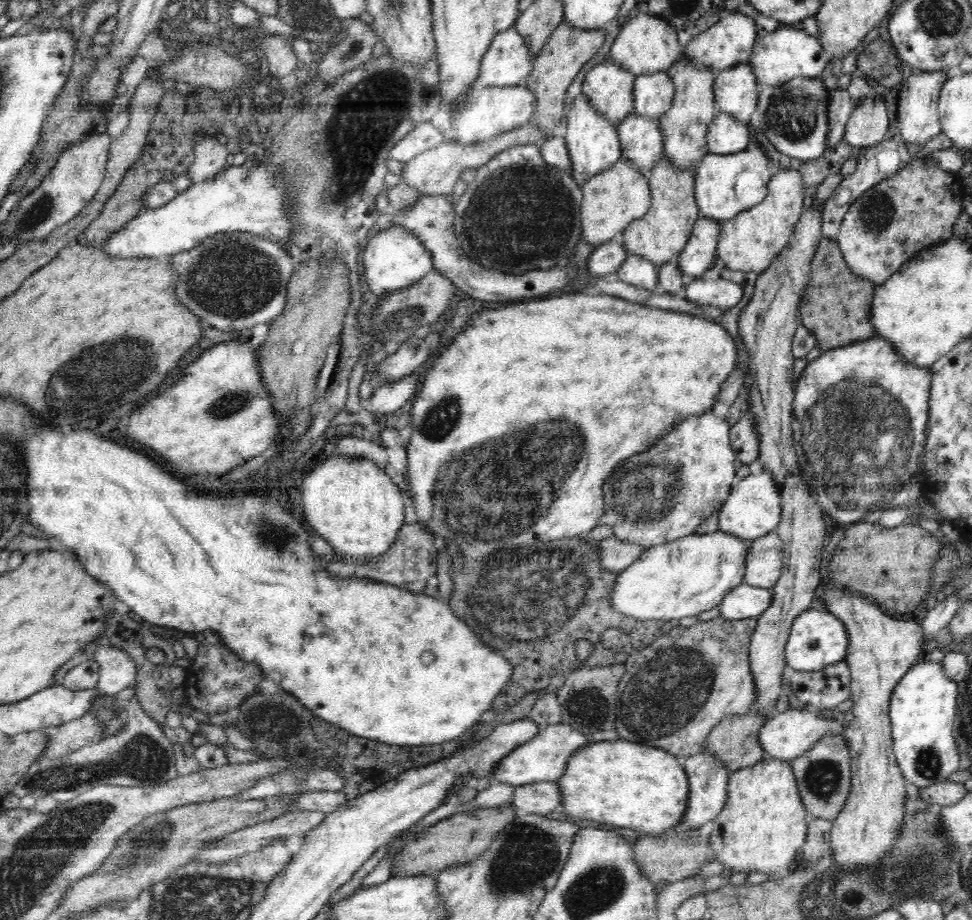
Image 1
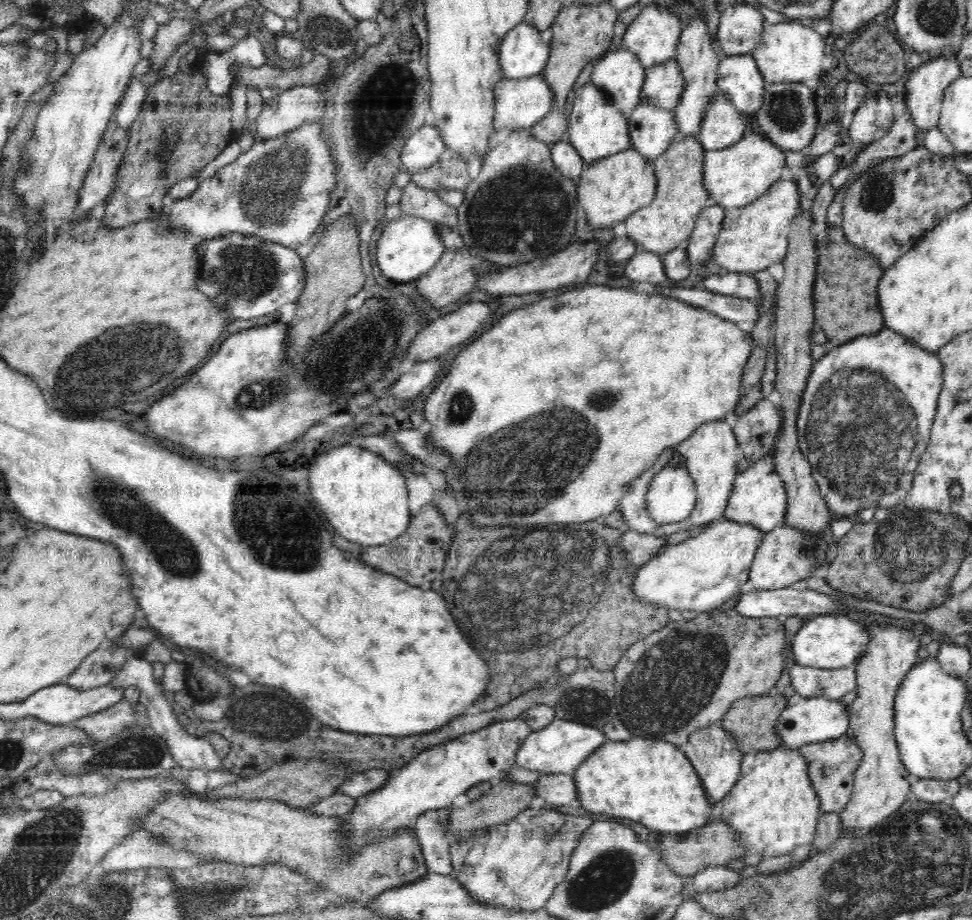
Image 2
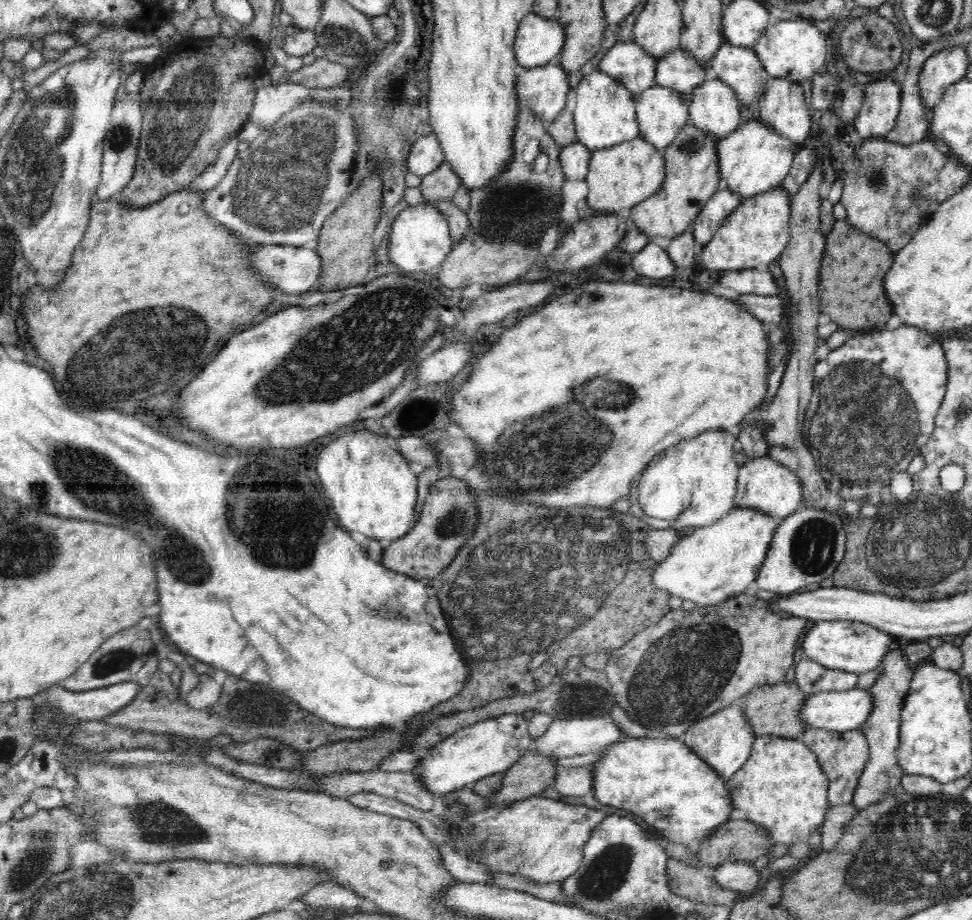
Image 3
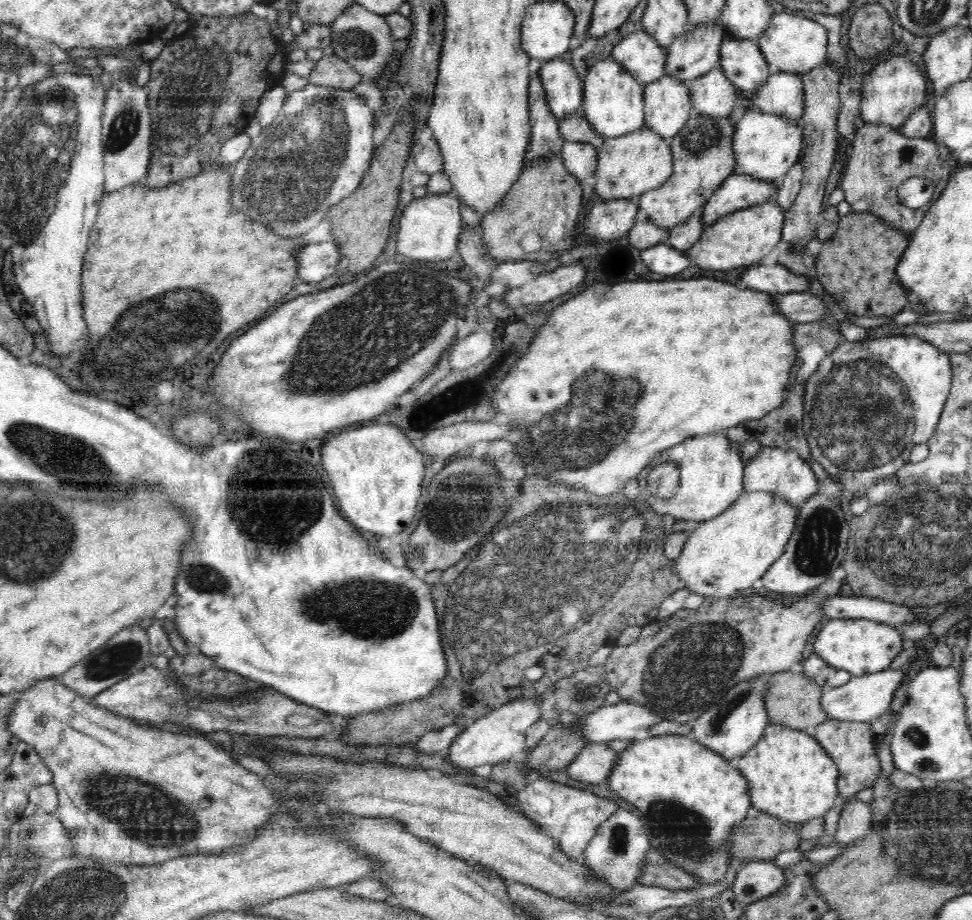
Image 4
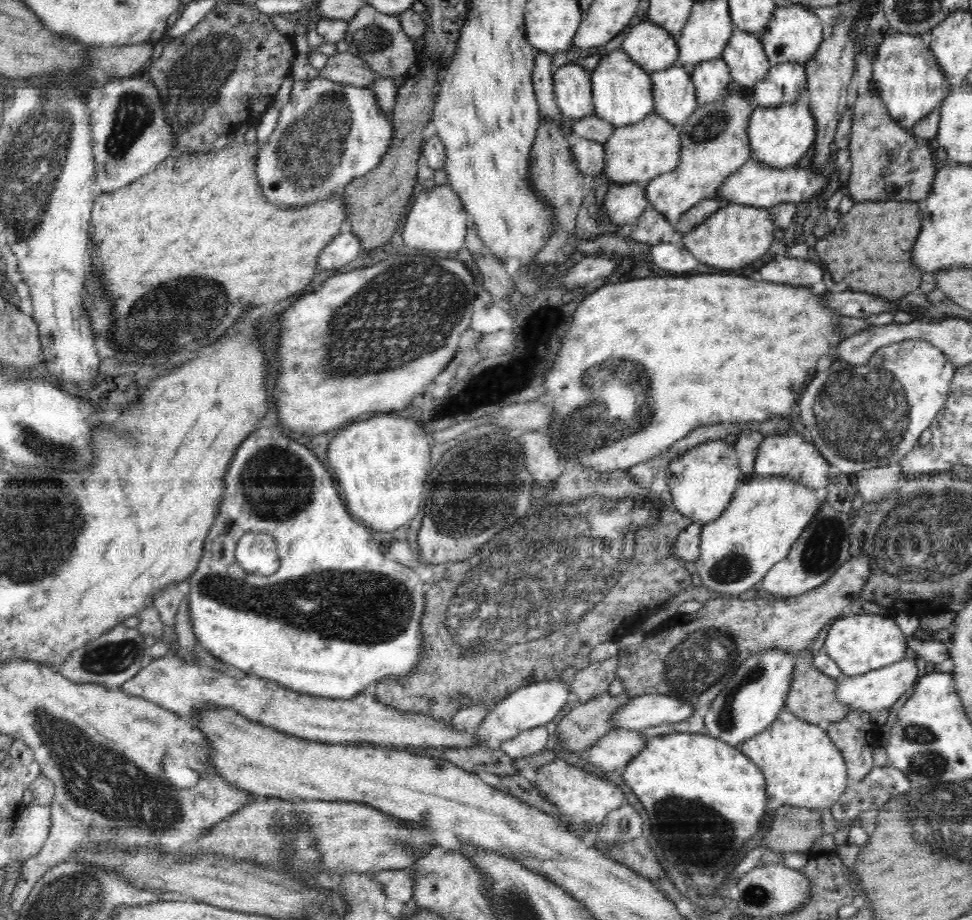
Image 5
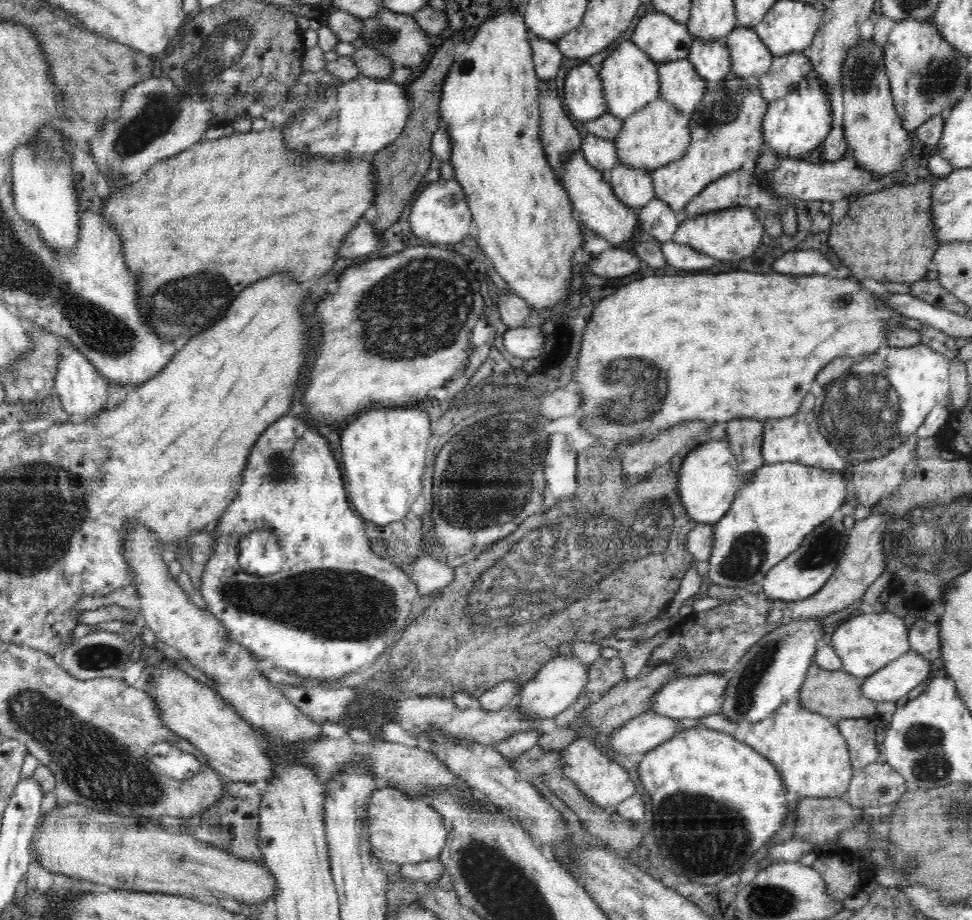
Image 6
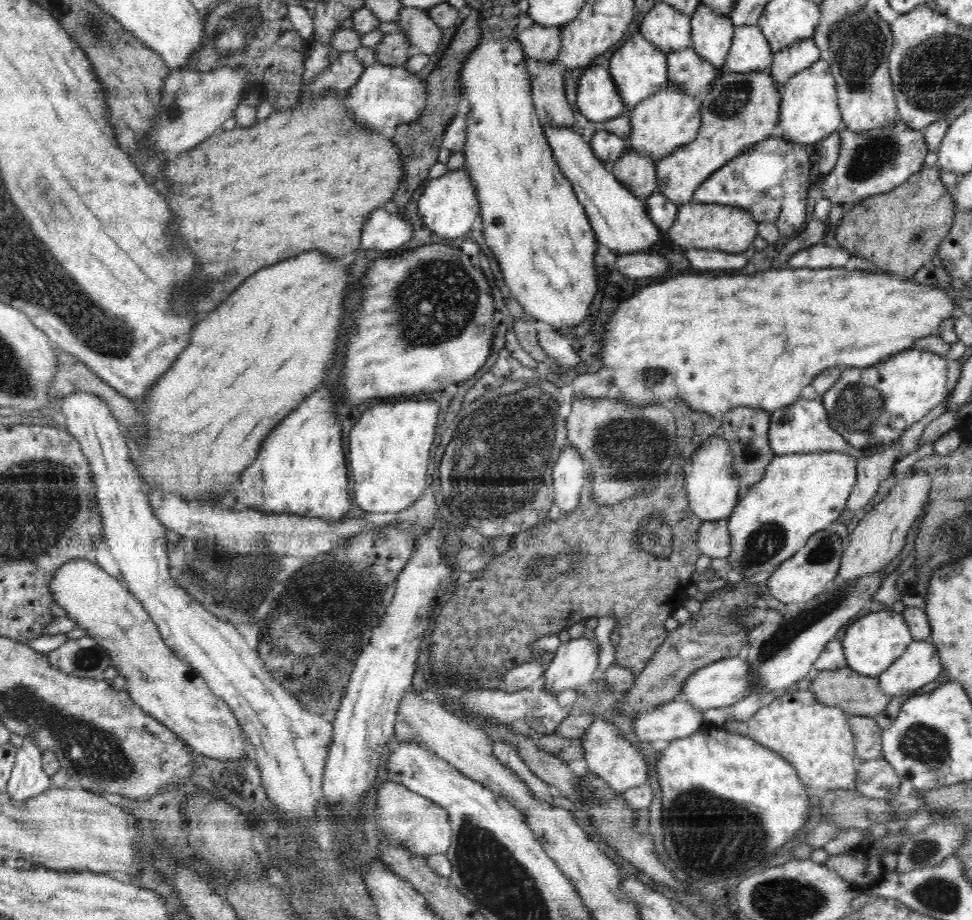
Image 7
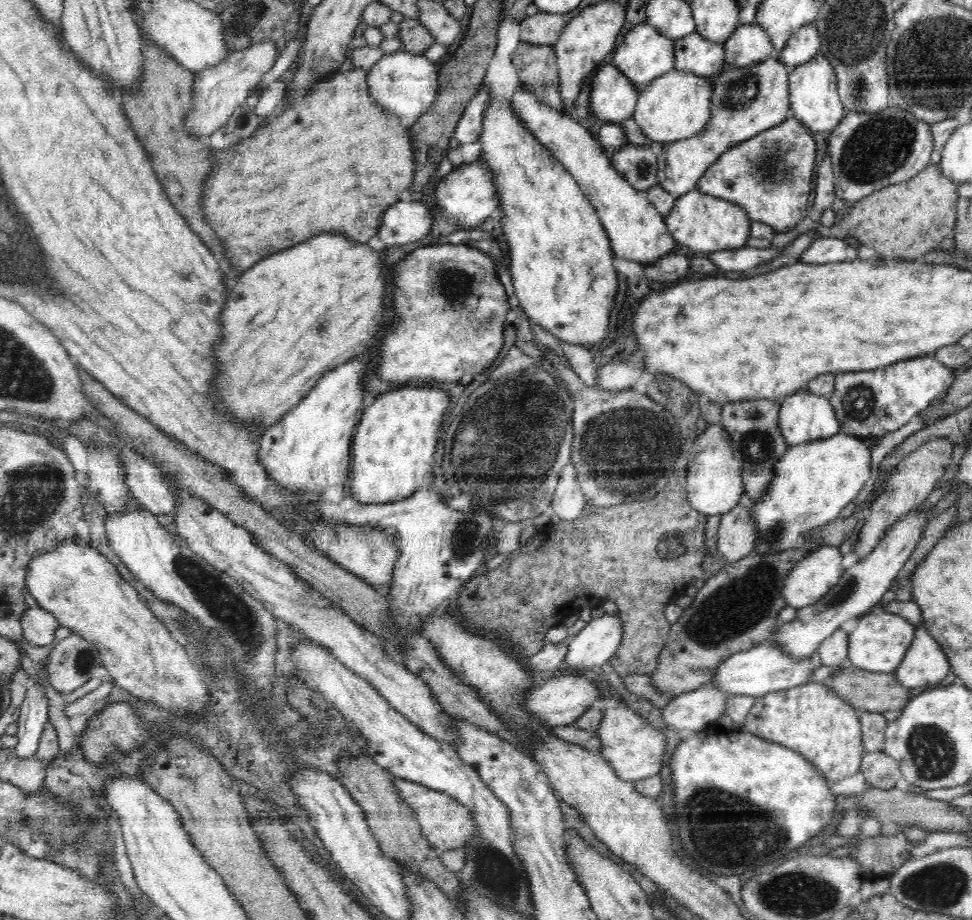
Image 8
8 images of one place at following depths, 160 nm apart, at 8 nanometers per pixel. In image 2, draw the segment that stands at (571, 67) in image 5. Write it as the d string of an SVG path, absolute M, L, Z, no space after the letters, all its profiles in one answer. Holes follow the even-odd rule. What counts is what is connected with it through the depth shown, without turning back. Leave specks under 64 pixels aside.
M541 73L528 78L504 79L495 84L495 117L493 120L493 130L514 130L518 128L528 128L538 123L550 111L553 110L553 94L546 80Z

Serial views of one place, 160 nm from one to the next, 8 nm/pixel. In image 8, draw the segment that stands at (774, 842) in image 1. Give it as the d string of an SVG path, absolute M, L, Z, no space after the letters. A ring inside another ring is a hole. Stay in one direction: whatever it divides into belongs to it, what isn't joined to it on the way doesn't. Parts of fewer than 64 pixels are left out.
M809 682L758 697L740 728L800 753L827 782L835 783L860 771L864 756L860 712L840 699L826 682Z

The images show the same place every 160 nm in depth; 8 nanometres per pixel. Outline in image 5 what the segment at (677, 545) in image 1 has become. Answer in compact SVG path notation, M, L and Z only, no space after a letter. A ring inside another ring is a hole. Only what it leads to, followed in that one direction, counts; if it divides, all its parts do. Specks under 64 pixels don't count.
M772 476L767 478L753 477L736 489L726 510L709 523L702 524L701 545L699 557L694 561L695 573L701 583L714 592L728 595L740 595L753 588L760 582L774 564L788 556L792 545L802 534L802 531L811 523L816 512L826 503L816 497L814 488L792 483L788 477Z

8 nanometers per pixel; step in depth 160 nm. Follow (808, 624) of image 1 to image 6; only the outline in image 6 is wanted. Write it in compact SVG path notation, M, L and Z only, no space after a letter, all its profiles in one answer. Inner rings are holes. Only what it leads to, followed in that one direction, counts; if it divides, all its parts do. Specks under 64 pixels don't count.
M887 610L880 613L862 613L839 625L830 638L830 646L841 658L841 670L864 680L910 651L911 644L903 617Z

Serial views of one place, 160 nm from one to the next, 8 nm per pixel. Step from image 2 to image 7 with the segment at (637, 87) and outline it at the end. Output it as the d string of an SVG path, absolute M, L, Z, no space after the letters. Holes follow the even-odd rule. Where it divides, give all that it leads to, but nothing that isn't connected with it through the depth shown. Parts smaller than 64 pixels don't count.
M661 1L656 2L652 10L646 13L639 26L641 35L666 54L691 46L691 30L691 15L678 12L671 5Z

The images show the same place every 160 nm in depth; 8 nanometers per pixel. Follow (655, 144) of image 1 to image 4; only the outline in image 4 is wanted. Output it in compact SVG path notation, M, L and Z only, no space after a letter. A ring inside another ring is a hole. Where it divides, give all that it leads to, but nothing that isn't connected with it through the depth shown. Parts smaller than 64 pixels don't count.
M664 75L645 85L643 99L645 108L643 126L654 130L662 138L668 140L677 135L693 115L690 85L686 81L676 79L675 76Z

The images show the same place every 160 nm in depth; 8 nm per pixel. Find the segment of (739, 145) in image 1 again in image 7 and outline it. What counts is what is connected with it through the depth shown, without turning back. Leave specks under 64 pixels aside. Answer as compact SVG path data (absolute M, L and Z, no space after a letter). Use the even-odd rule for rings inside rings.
M700 4L691 14L691 27L691 47L720 70L726 64L736 27L730 16L721 16Z

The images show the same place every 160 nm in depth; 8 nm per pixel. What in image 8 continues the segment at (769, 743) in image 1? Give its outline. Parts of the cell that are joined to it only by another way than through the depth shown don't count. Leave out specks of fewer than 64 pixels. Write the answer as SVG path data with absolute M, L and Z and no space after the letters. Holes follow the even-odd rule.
M921 625L916 628L915 637L893 674L898 684L916 689L948 678L950 670L951 664L948 664L944 651L940 650L940 644Z

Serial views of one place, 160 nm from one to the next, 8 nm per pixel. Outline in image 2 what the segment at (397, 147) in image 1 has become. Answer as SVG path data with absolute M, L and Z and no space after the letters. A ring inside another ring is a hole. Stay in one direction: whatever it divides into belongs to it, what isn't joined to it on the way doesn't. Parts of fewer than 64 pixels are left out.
M435 125L421 126L412 136L408 137L402 147L400 160L403 168L410 173L422 169L433 169L446 150L440 131Z

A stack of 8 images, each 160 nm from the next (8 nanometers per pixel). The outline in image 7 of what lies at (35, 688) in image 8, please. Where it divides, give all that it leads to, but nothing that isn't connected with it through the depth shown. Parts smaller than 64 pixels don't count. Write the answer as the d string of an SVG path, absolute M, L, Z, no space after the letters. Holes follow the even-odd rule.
M30 736L24 739L7 784L7 793L15 802L30 800L51 786L51 777L44 772L41 763L42 756L36 740Z

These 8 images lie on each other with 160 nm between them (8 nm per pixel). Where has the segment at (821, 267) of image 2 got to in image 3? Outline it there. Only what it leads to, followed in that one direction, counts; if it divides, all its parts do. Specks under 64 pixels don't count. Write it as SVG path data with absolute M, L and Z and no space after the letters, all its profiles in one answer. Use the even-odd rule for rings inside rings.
M837 220L825 240L819 281L821 313L828 314L843 331L861 332L866 326L879 329L893 314L883 278L893 264L894 252L887 244L852 229L846 220Z

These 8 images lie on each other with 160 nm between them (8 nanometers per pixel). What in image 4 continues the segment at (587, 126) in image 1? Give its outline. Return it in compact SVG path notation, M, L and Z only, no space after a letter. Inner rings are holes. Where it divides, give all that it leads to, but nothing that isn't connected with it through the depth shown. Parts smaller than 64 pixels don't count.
M608 56L593 64L583 80L584 98L580 113L603 139L634 132L642 128L645 121L644 87L621 64Z

